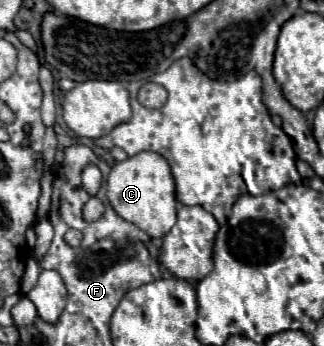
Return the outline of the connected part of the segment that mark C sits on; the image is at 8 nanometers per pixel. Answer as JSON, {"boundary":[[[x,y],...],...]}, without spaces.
{"boundary":[[[139,152],[123,162],[115,162],[107,180],[107,198],[113,210],[127,222],[139,226],[151,238],[163,238],[175,224],[177,200],[169,162],[157,152]]]}

